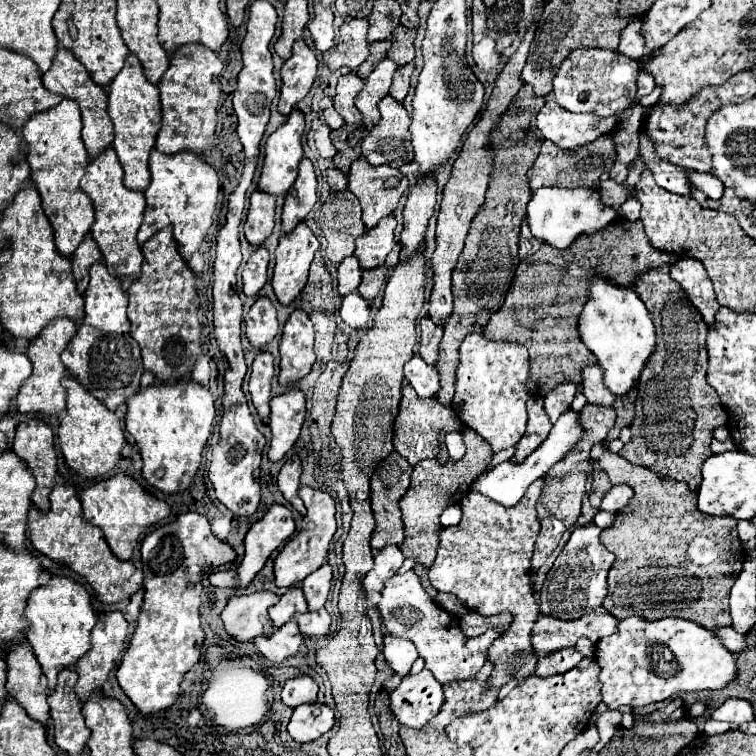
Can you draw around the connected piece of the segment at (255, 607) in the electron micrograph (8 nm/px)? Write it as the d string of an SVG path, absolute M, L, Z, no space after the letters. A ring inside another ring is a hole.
M269 591L231 597L225 611L221 613L225 631L235 641L251 641L259 635L267 635L265 625L271 621L267 609L277 601L279 597Z

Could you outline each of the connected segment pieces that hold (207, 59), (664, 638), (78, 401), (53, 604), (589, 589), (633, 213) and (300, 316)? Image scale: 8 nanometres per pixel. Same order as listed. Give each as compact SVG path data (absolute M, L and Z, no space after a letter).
M187 45L175 51L169 69L165 71L159 91L161 91L161 107L163 107L163 127L157 135L155 149L167 155L179 151L193 151L203 155L211 149L215 129L217 129L217 103L221 95L219 75L223 71L223 63L213 51L207 51L203 45Z
M629 617L619 621L619 631L601 639L595 645L595 659L601 667L601 683L603 683L603 703L609 709L617 709L621 705L629 707L645 707L649 703L665 701L681 691L707 691L707 689L723 689L737 677L735 655L705 627L685 621L685 619L659 619L645 621L639 617Z
M71 375L63 379L63 387L67 393L67 409L61 419L57 439L61 453L65 457L65 465L73 471L77 471L83 479L101 479L105 477L121 459L121 449L125 445L125 435L121 429L121 421L113 411L107 411L99 399L93 395L87 395Z
M51 577L49 585L39 587L31 593L25 617L29 621L29 631L25 637L33 647L33 655L49 681L49 689L55 689L59 671L75 667L79 657L91 649L91 629L97 623L91 607L91 595L83 585L75 583L69 577Z
M593 523L573 529L567 545L547 573L545 587L541 589L539 599L543 615L551 615L557 619L579 619L585 613L595 611L595 607L601 607L607 595L607 571L611 569L615 555L599 543L599 535L601 529Z
M631 195L623 205L621 205L621 209L619 209L619 215L623 217L623 219L627 219L627 221L637 221L639 219L639 205L635 203L635 197Z
M301 309L293 311L289 321L285 323L279 353L281 353L281 373L279 373L281 385L295 383L313 369L315 363L313 323Z

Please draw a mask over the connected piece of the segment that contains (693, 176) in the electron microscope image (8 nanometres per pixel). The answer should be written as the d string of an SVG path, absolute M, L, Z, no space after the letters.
M689 171L687 175L693 181L693 187L703 191L709 199L721 199L723 183L715 175L699 175L697 171Z

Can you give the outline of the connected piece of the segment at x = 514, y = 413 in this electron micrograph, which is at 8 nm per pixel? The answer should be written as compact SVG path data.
M471 333L461 343L461 359L457 365L457 381L455 395L451 407L463 425L477 431L493 449L499 453L501 449L517 445L517 441L525 433L527 409L525 403L529 399L527 393L527 371L529 371L529 353L521 343L513 341L493 341L487 339L485 333Z

